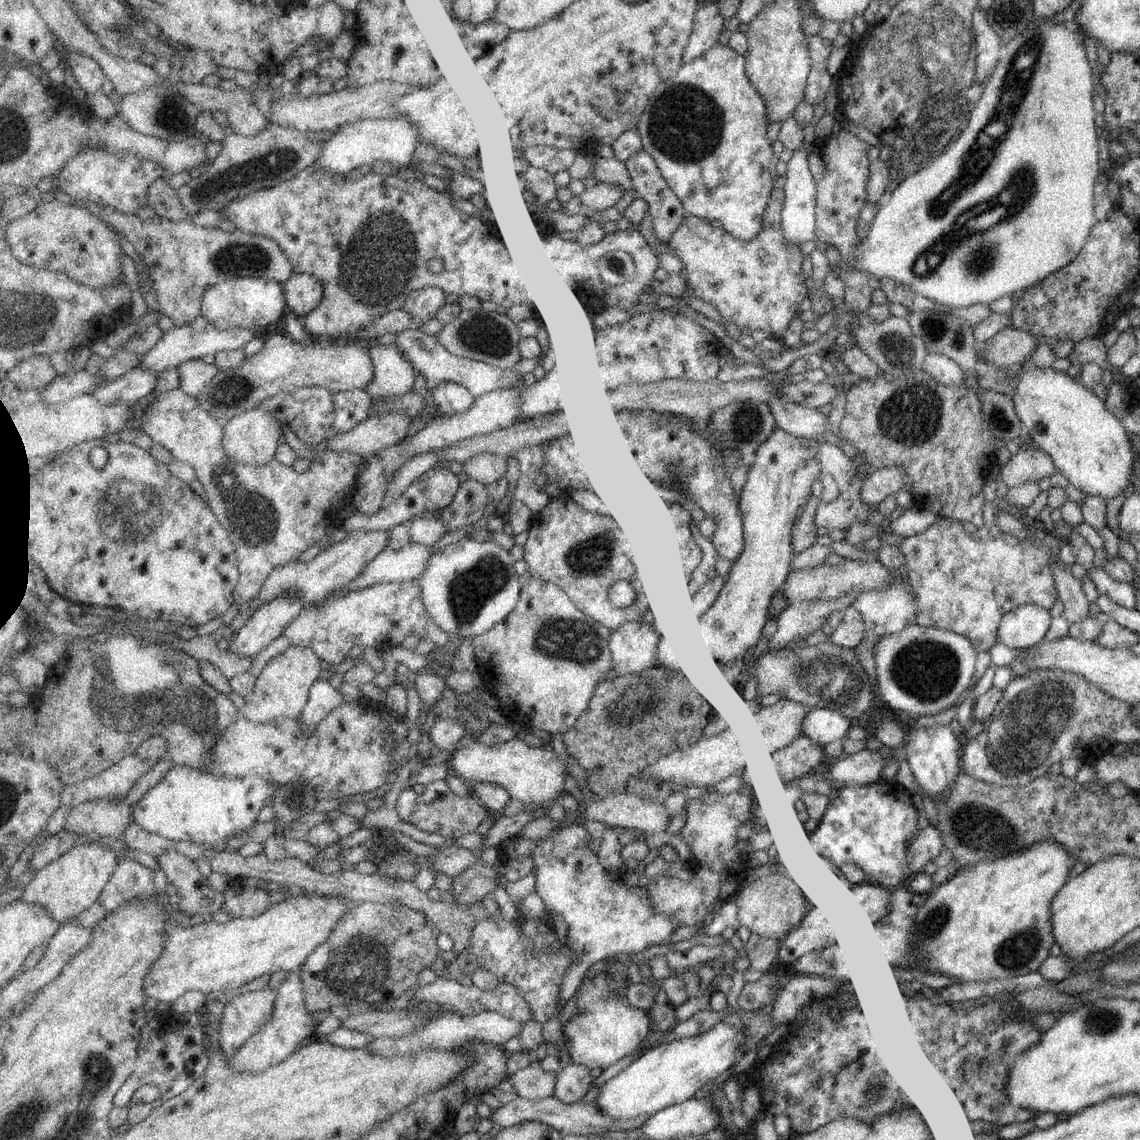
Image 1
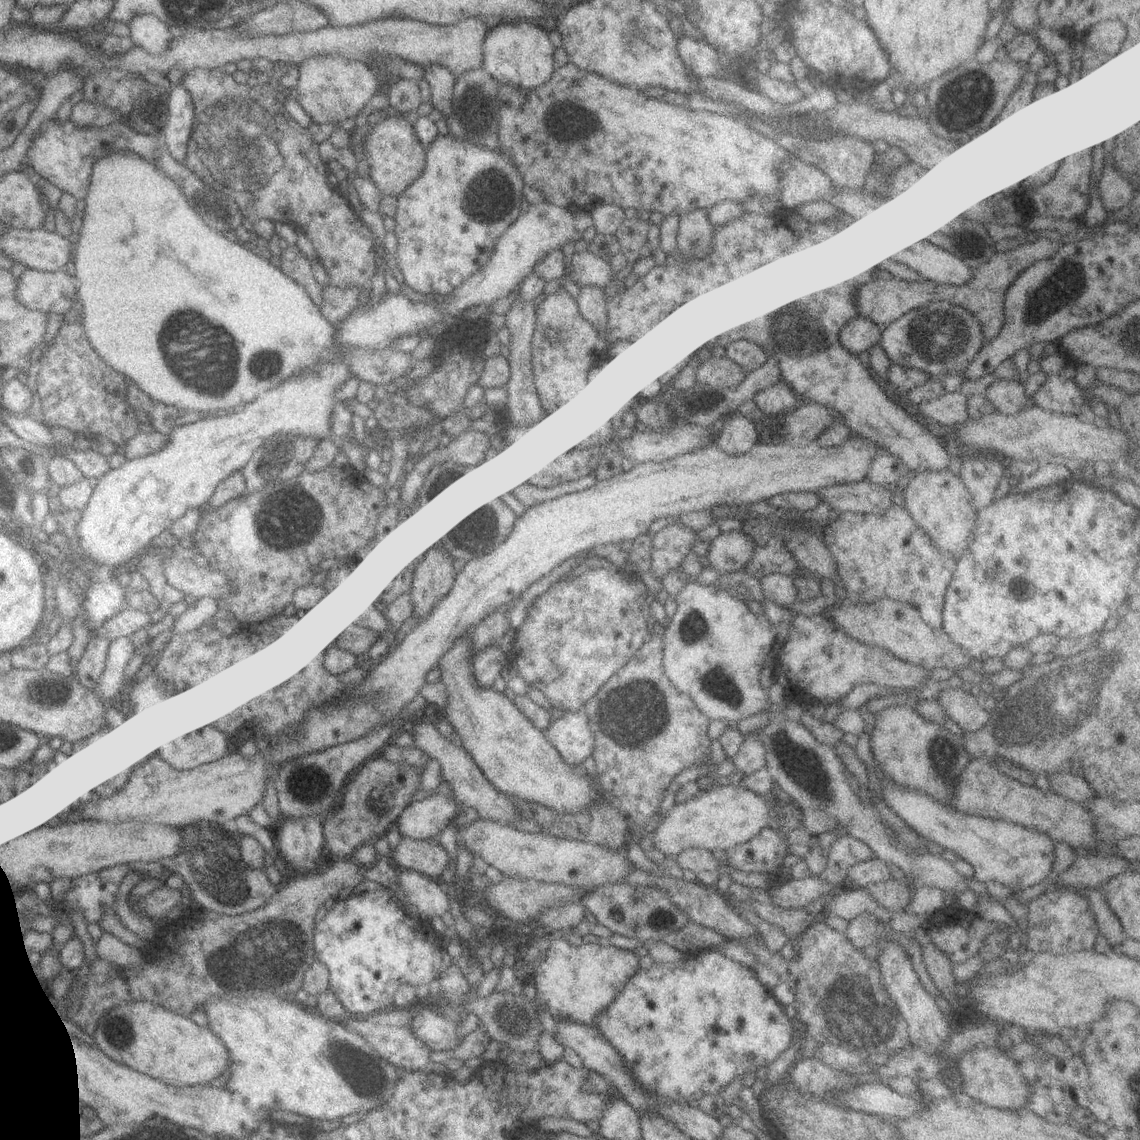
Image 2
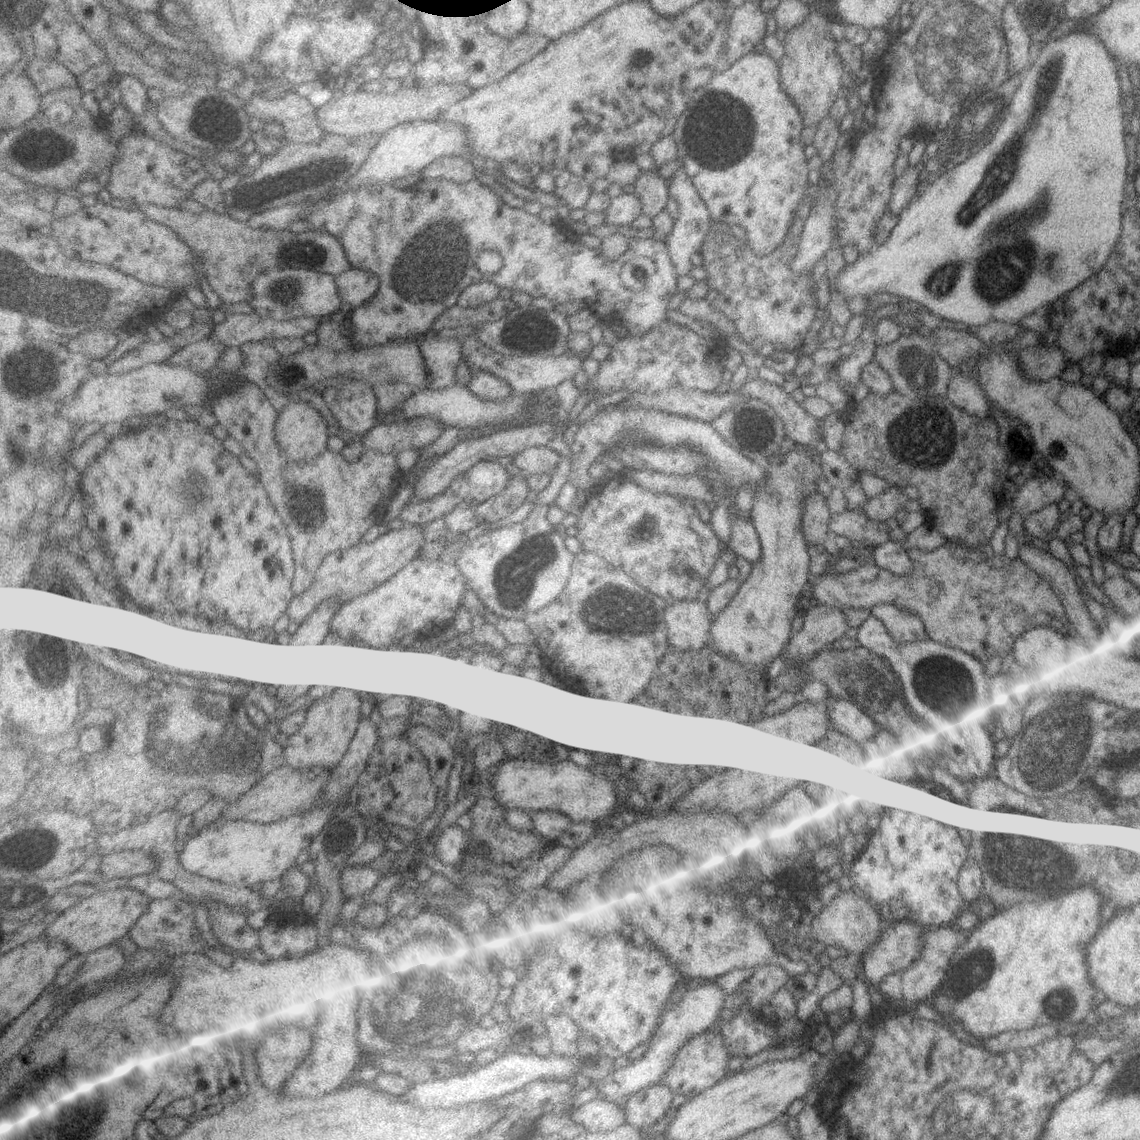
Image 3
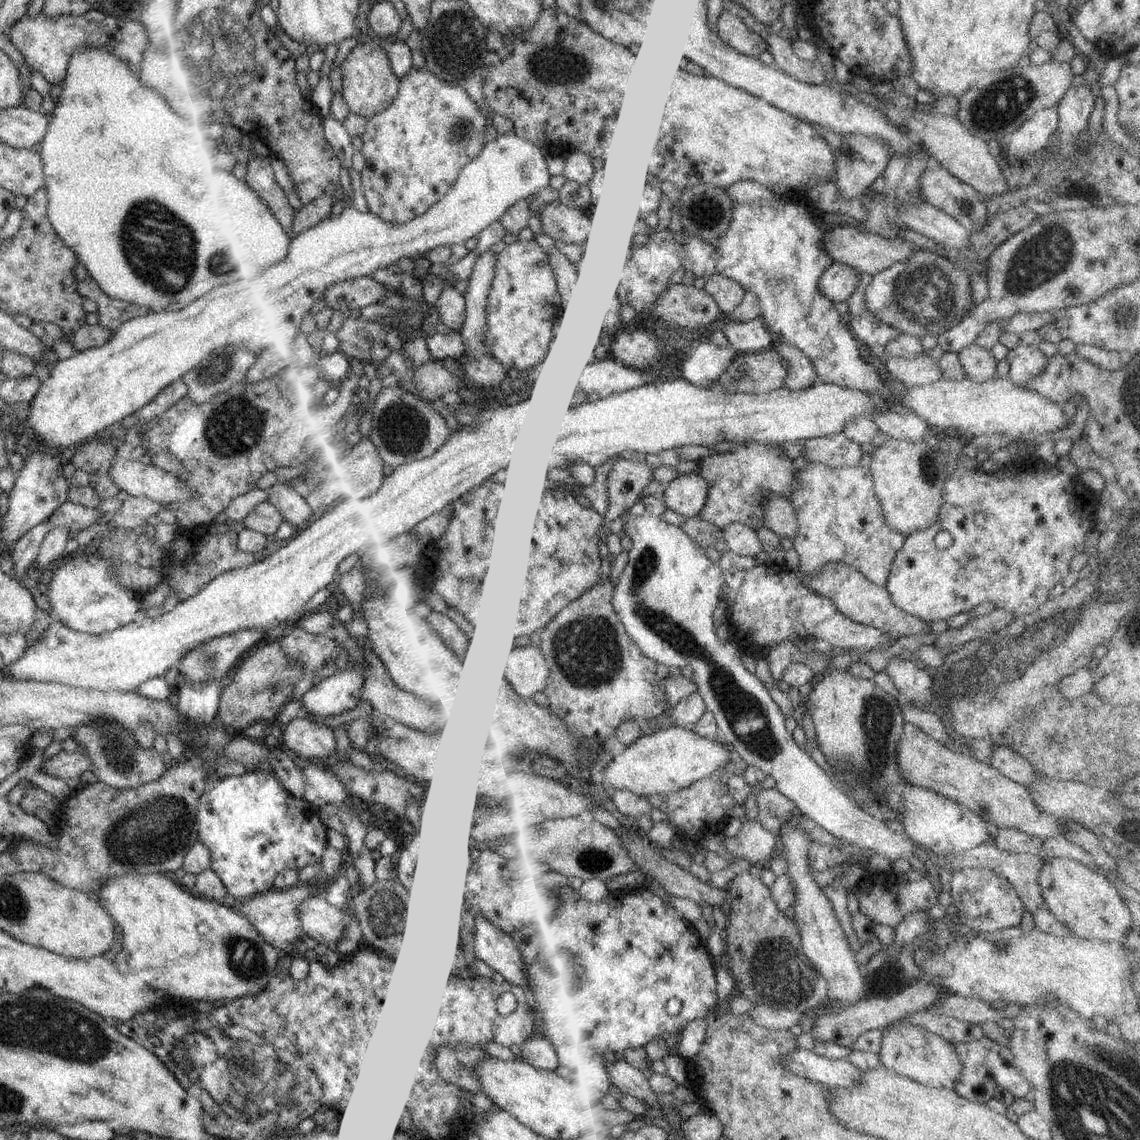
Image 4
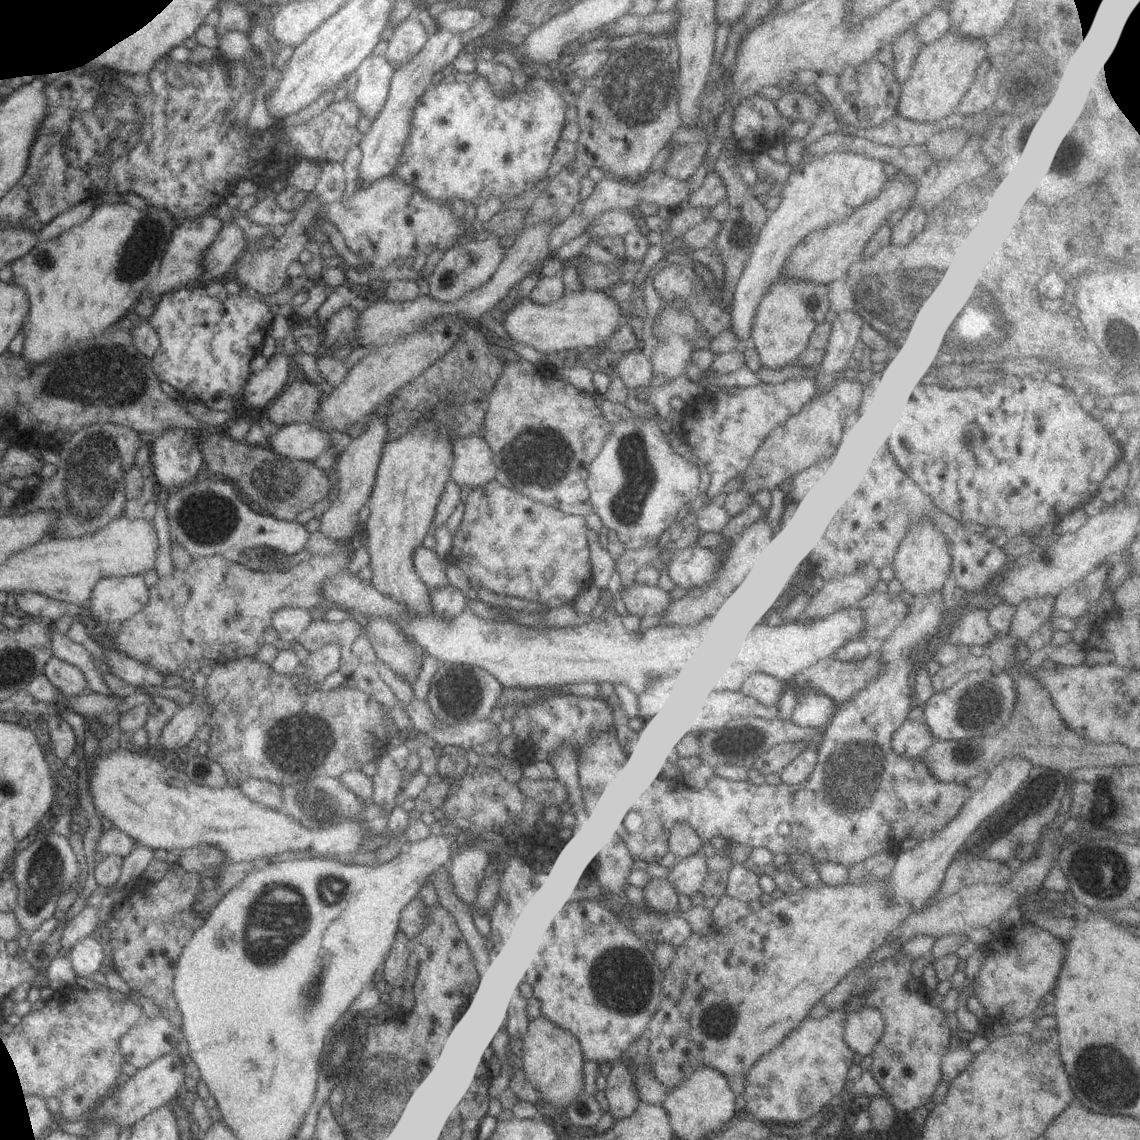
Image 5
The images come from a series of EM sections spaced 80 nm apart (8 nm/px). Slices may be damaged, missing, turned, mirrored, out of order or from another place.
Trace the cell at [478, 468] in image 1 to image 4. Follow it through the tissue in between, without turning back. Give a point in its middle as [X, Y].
[625, 480]

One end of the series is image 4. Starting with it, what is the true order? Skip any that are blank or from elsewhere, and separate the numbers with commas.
4, 2, 5, 3, 1

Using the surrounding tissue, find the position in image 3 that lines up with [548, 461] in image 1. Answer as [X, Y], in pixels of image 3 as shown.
[597, 446]

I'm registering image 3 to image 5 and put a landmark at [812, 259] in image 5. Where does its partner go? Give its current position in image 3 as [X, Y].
[280, 796]

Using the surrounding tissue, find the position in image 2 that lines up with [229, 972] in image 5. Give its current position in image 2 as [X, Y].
[140, 326]

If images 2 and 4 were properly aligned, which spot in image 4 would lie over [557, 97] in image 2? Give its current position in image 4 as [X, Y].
[536, 38]

